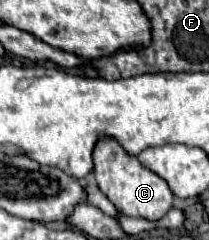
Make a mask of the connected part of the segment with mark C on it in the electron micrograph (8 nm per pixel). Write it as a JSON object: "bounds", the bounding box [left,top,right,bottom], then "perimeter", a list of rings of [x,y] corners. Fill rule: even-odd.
{"bounds":[94,139,172,221],"perimeter":[[[102,139],[94,149],[94,179],[100,191],[114,203],[118,213],[126,217],[142,217],[148,221],[158,221],[172,209],[172,191],[168,183],[156,173],[148,171],[136,157],[126,155],[126,151],[114,139]]]}

